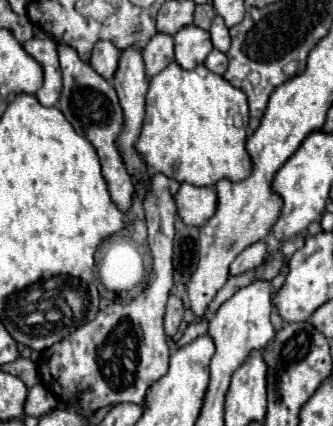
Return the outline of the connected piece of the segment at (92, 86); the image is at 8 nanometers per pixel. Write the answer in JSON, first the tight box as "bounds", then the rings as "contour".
{"bounds":[57,44,135,212],"contour":[[[57,44],[57,48],[59,48],[61,70],[63,70],[63,92],[61,92],[61,100],[59,100],[59,110],[73,124],[73,128],[81,136],[85,136],[97,150],[97,156],[101,162],[101,174],[105,176],[109,194],[111,194],[113,202],[119,206],[119,210],[127,212],[131,208],[131,194],[135,188],[133,188],[131,176],[125,170],[121,154],[115,148],[115,138],[119,136],[119,132],[123,128],[123,112],[119,106],[117,92],[87,62],[81,62],[73,48],[63,46],[63,44]]]}

